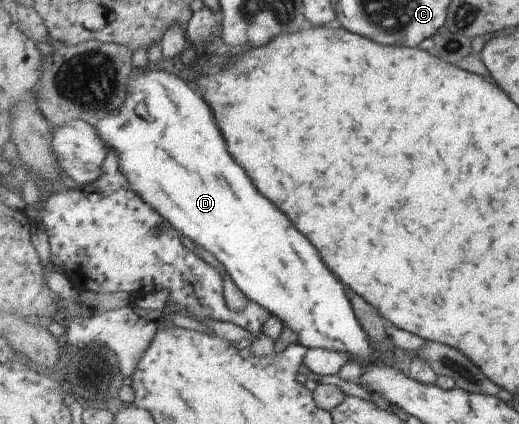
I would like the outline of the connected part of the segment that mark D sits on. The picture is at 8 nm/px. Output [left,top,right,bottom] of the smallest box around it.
[94,70,376,364]

